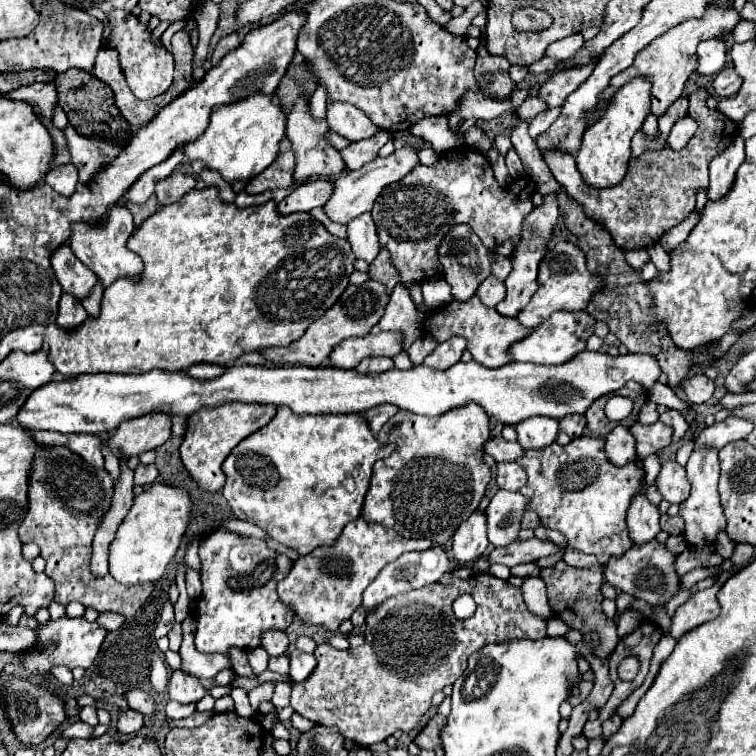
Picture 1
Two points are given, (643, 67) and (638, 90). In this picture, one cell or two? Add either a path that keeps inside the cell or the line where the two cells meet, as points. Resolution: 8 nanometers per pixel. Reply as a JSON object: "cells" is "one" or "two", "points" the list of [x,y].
{"cells":"two","points":[[613,100],[613,97],[620,92],[621,87],[629,84],[629,81],[637,77],[642,77],[644,80],[650,81],[650,114]]}

